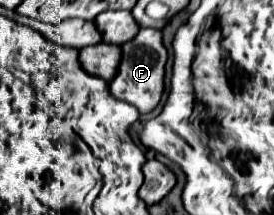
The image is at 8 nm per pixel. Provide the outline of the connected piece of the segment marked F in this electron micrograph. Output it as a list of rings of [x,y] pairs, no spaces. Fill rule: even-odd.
[[[141,29],[137,33],[137,37],[127,41],[125,45],[121,45],[121,49],[123,49],[123,61],[119,65],[119,73],[109,83],[111,93],[117,99],[135,105],[141,115],[147,115],[147,113],[151,113],[159,105],[163,89],[165,89],[163,79],[165,79],[167,49],[163,47],[161,31],[157,31],[157,29]]]

